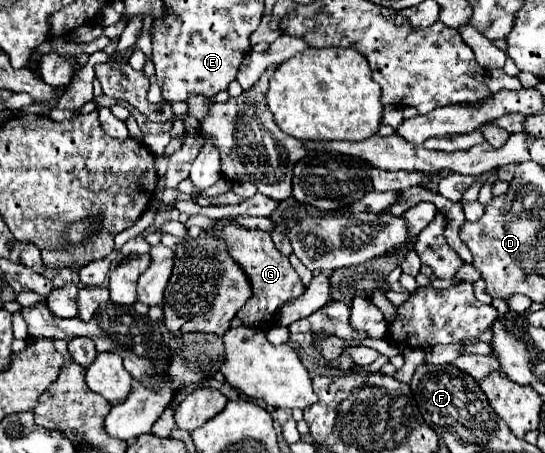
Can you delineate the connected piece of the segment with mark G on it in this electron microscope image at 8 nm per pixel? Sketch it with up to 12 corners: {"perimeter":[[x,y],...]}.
{"perimeter":[[190,216],[226,244],[250,280],[236,316],[248,328],[276,324],[276,312],[304,292],[288,258],[264,230]]}

